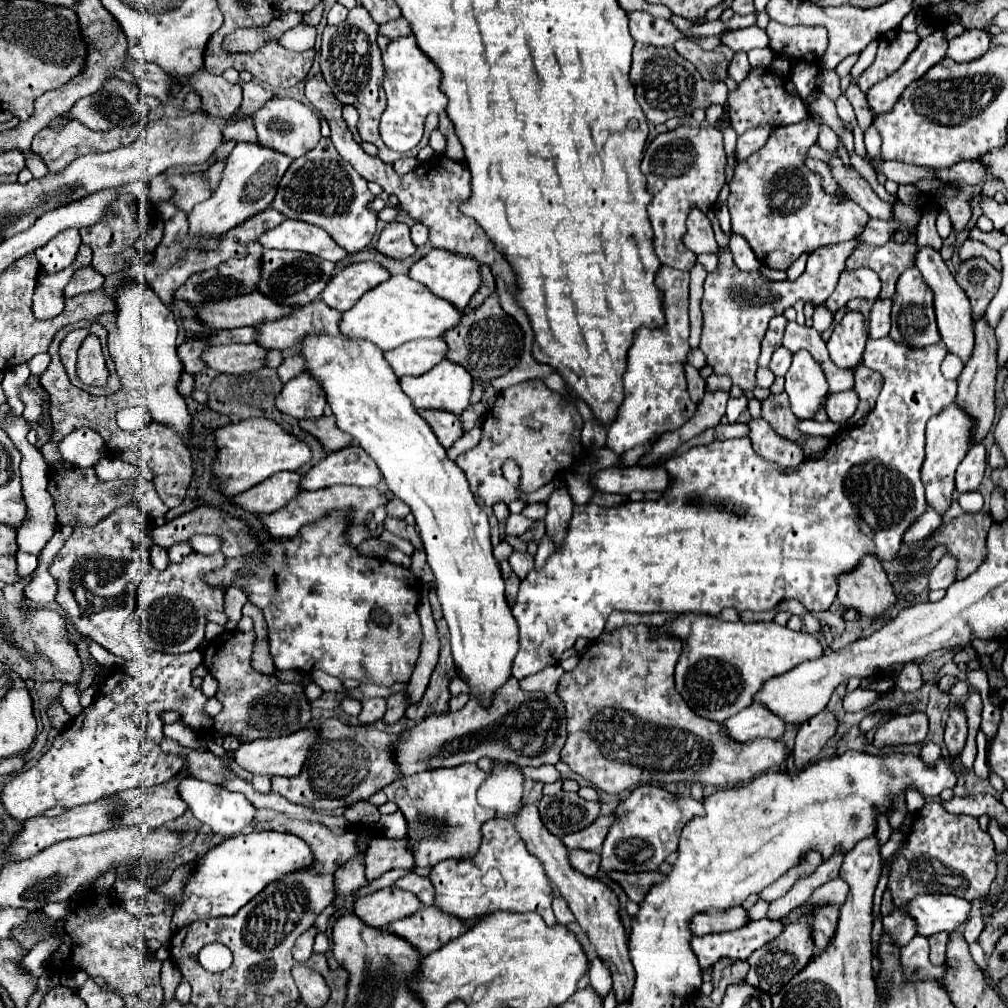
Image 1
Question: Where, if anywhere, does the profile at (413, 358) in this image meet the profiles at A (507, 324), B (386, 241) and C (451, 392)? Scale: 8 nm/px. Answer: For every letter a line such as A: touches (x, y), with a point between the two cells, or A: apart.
A: touches (447, 346)
B: apart
C: touches (424, 372)

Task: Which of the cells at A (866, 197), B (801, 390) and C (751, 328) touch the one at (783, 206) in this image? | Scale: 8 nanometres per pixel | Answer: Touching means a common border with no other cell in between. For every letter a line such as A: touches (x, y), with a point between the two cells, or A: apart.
A: touches (859, 206)
B: apart
C: touches (834, 243)

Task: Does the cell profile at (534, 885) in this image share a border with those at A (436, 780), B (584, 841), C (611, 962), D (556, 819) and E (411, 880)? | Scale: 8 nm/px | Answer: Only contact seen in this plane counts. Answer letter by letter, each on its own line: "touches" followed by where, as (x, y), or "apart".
A: touches (477, 847)
B: apart
C: touches (533, 854)
D: apart
E: touches (434, 889)

